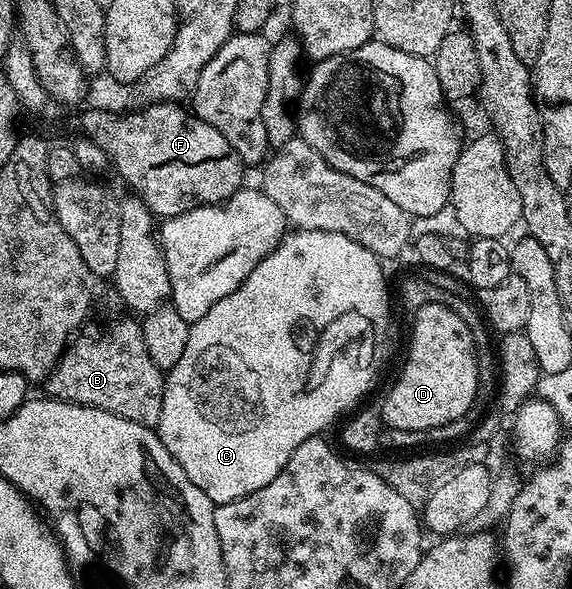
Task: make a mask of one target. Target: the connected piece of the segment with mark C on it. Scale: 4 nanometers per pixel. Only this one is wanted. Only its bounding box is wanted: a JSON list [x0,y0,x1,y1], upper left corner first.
[156,228,392,505]

